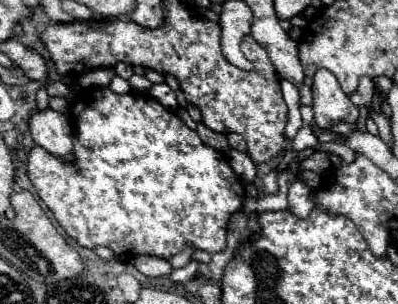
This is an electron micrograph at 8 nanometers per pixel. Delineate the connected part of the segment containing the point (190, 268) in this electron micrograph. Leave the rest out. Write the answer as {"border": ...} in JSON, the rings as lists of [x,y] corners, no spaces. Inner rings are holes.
{"border":[[[191,261],[187,267],[171,271],[171,275],[169,275],[169,277],[171,277],[175,283],[187,283],[187,281],[191,281],[191,279],[195,277],[195,273],[197,273],[197,267],[199,267],[199,263]]]}

